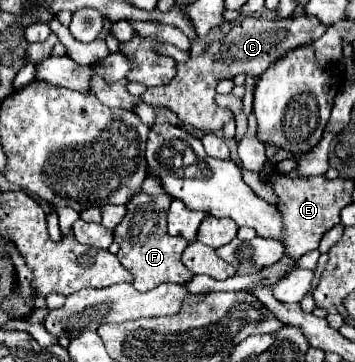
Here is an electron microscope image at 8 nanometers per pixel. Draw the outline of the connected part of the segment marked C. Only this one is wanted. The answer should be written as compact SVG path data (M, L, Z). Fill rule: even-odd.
M245 17L243 21L235 23L227 35L225 41L213 41L207 45L207 49L201 55L189 55L185 63L177 63L177 75L161 87L149 87L141 97L133 97L127 91L129 81L121 79L117 83L107 83L101 75L93 73L91 77L91 91L97 95L97 99L107 107L127 109L133 111L139 101L151 105L151 107L163 107L173 111L187 129L195 129L201 133L219 133L221 127L231 121L235 115L231 109L219 107L215 103L215 87L223 79L233 79L237 73L245 75L261 75L265 69L269 69L275 61L283 59L289 51L297 47L305 47L319 39L325 33L325 25L319 21L313 21L313 17L289 17L279 21L263 21L257 17Z

